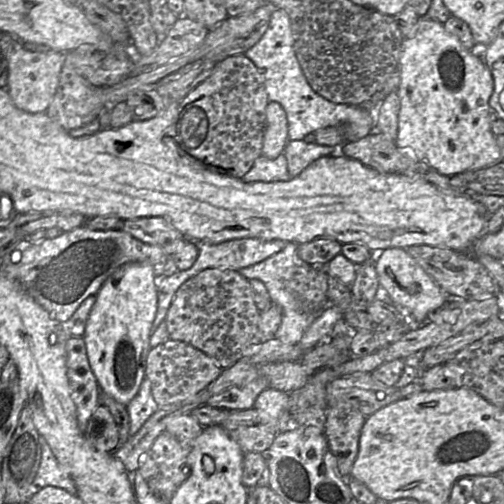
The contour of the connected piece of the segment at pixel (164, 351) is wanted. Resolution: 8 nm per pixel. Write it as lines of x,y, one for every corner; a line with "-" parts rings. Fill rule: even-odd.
171,339
150,350
145,367
145,377
151,383
151,392
159,409
197,395
214,382
222,372
223,369
202,351
185,342

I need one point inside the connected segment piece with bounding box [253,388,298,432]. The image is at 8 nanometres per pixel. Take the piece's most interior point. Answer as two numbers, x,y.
272,404

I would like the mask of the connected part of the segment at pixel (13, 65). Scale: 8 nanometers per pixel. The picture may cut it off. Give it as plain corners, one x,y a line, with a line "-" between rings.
14,40
7,67
6,90
16,107
29,113
40,113
47,110
59,84
61,69
65,63
65,53
54,50
29,51
24,48
21,41

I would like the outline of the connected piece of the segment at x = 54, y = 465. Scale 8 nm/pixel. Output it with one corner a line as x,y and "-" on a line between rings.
39,436
39,443
41,446
40,465
33,482
27,490
27,500
46,486
54,486
76,495
75,482
59,464
47,441

